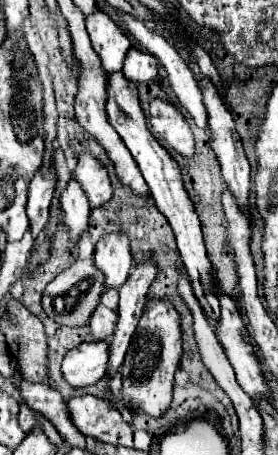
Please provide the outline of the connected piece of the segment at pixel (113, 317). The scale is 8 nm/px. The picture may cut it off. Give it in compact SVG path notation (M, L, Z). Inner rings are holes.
M99 304L89 322L91 340L107 340L113 334L115 324L117 324L117 312Z

